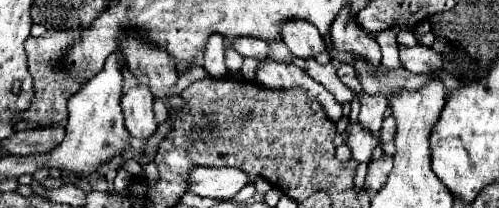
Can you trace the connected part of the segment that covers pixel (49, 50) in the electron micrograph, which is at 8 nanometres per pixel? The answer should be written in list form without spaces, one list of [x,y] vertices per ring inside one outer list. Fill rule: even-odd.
[[[45,31],[41,37],[29,37],[25,43],[27,57],[29,57],[29,71],[35,81],[35,97],[31,101],[29,111],[21,115],[23,121],[35,121],[41,127],[59,125],[67,119],[67,99],[81,89],[81,81],[73,79],[67,71],[63,71],[57,61],[65,55],[67,47],[79,39],[79,31]]]

